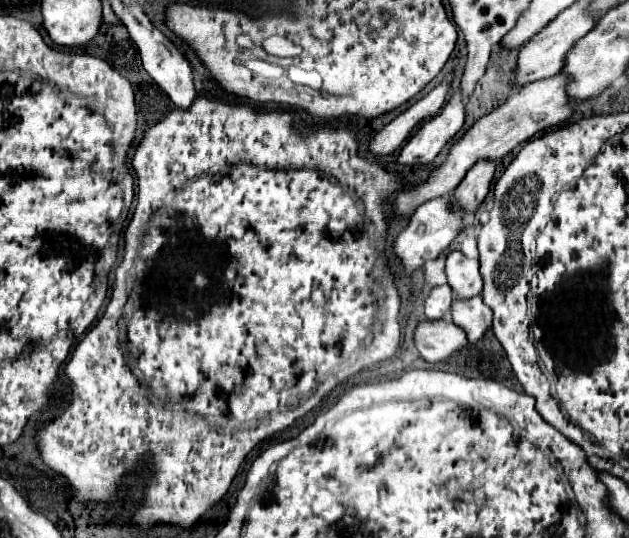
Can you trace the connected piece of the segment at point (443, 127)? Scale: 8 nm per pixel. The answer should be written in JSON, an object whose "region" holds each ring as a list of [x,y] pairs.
{"region":[[[456,91],[450,97],[450,101],[440,109],[440,113],[424,121],[414,133],[414,137],[404,145],[398,157],[400,165],[412,167],[432,163],[438,157],[438,153],[464,127],[464,121],[466,121],[466,103],[462,91]]]}

